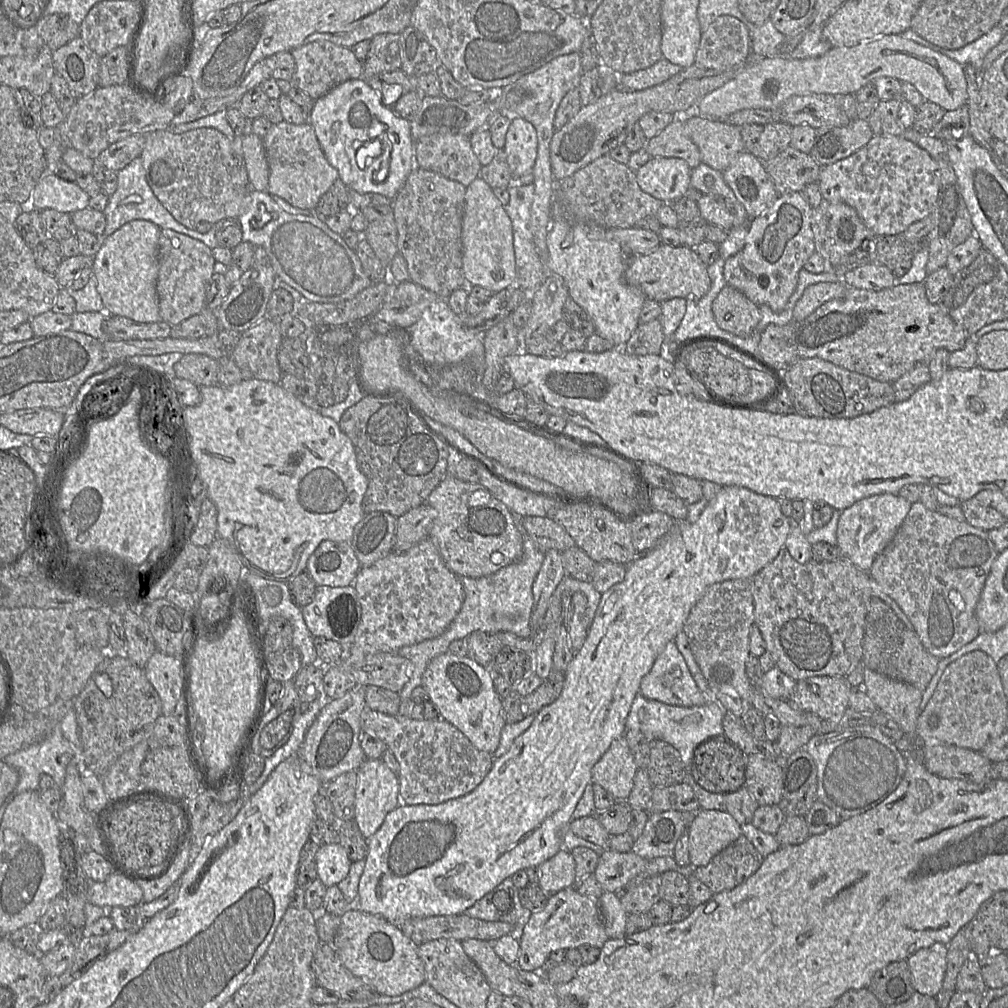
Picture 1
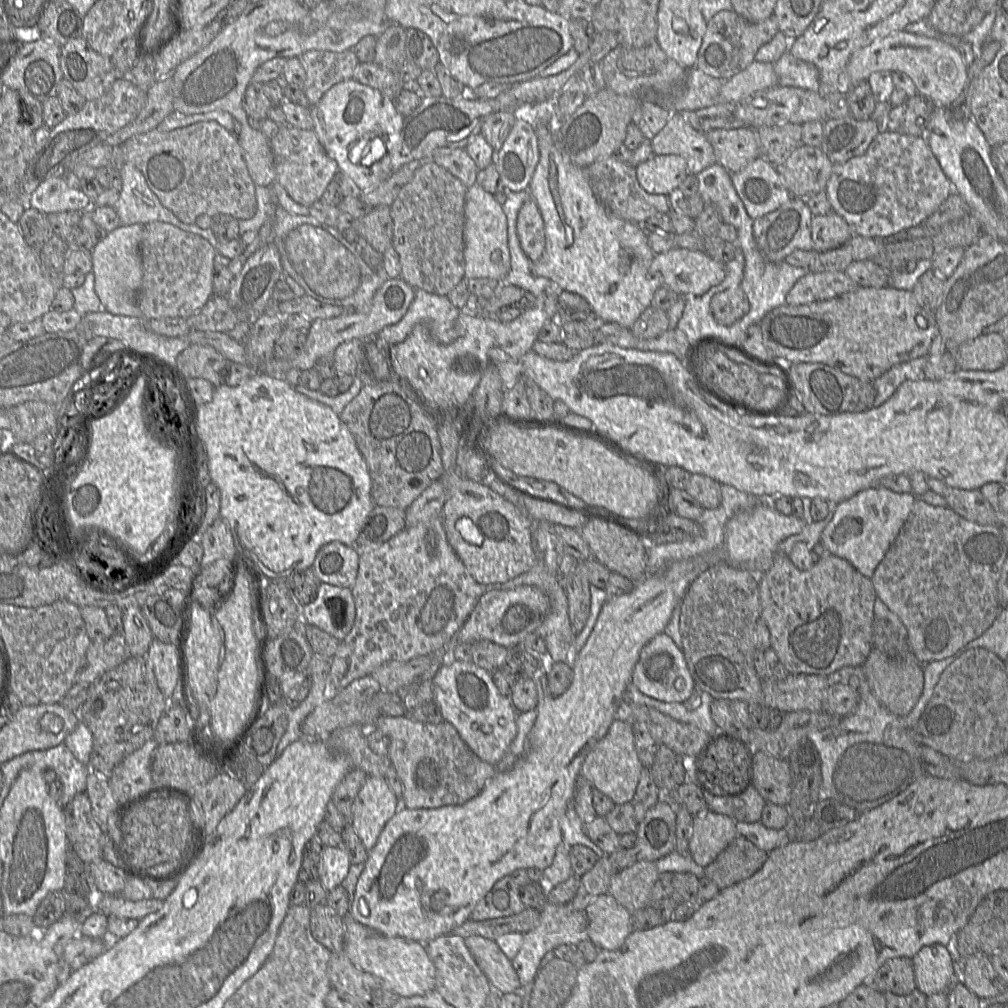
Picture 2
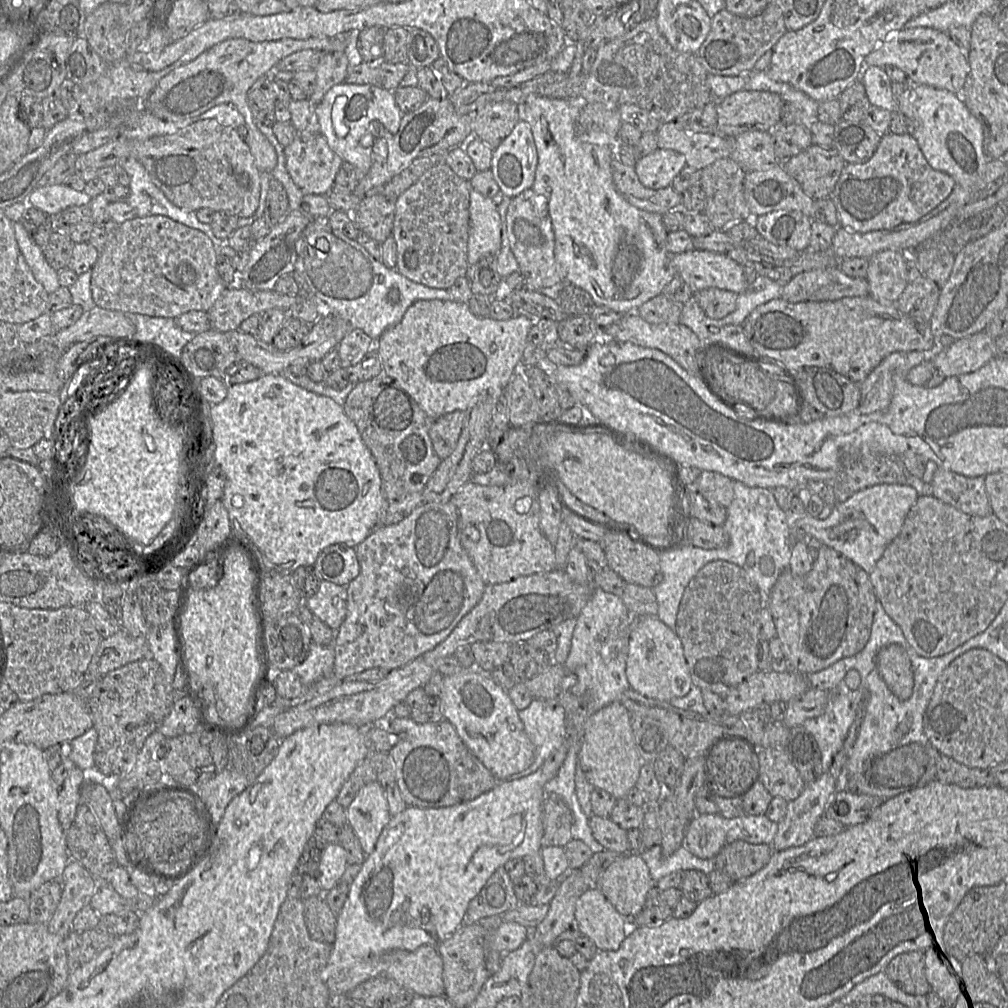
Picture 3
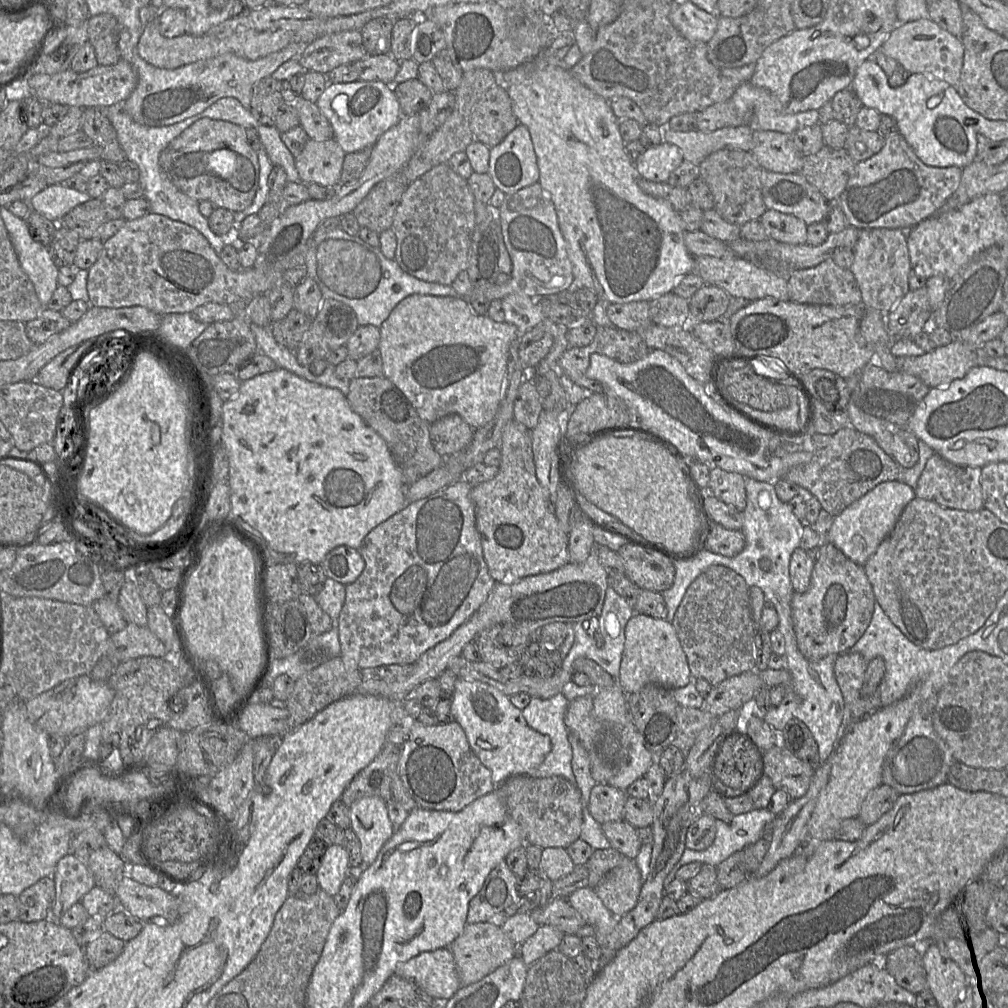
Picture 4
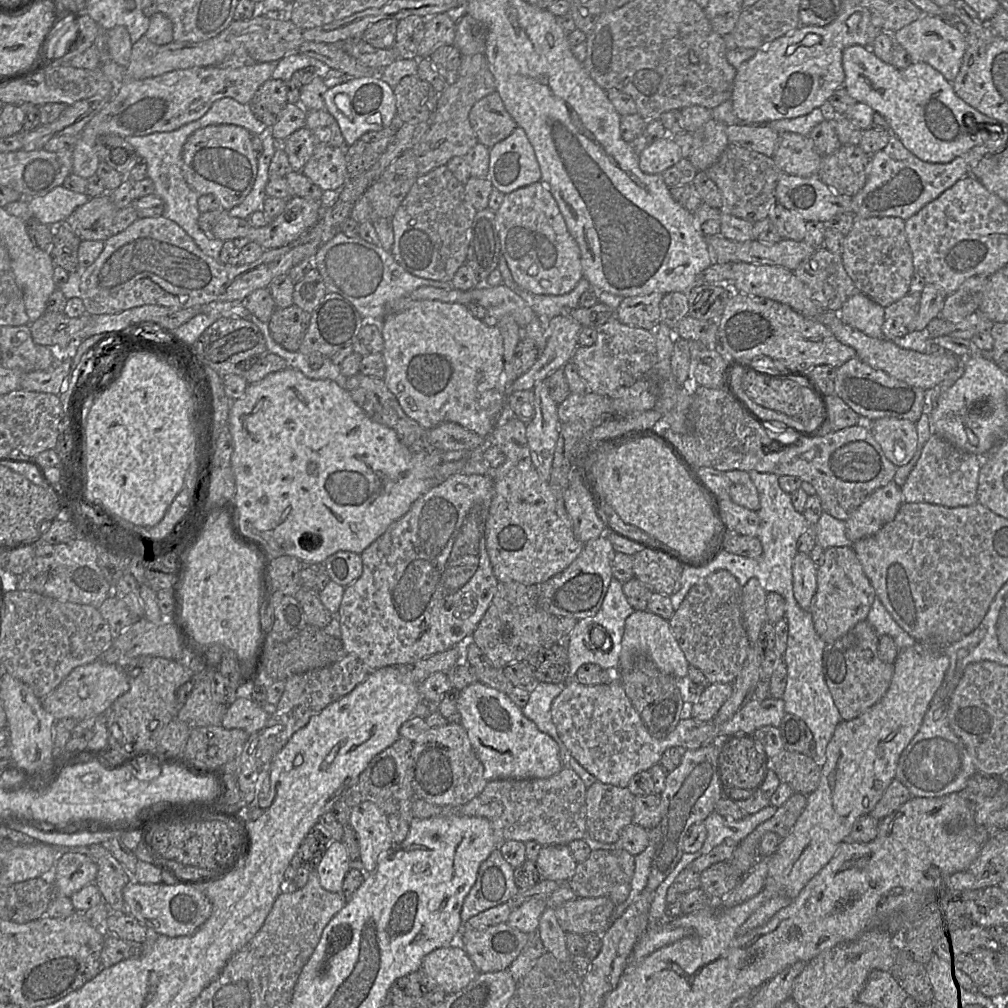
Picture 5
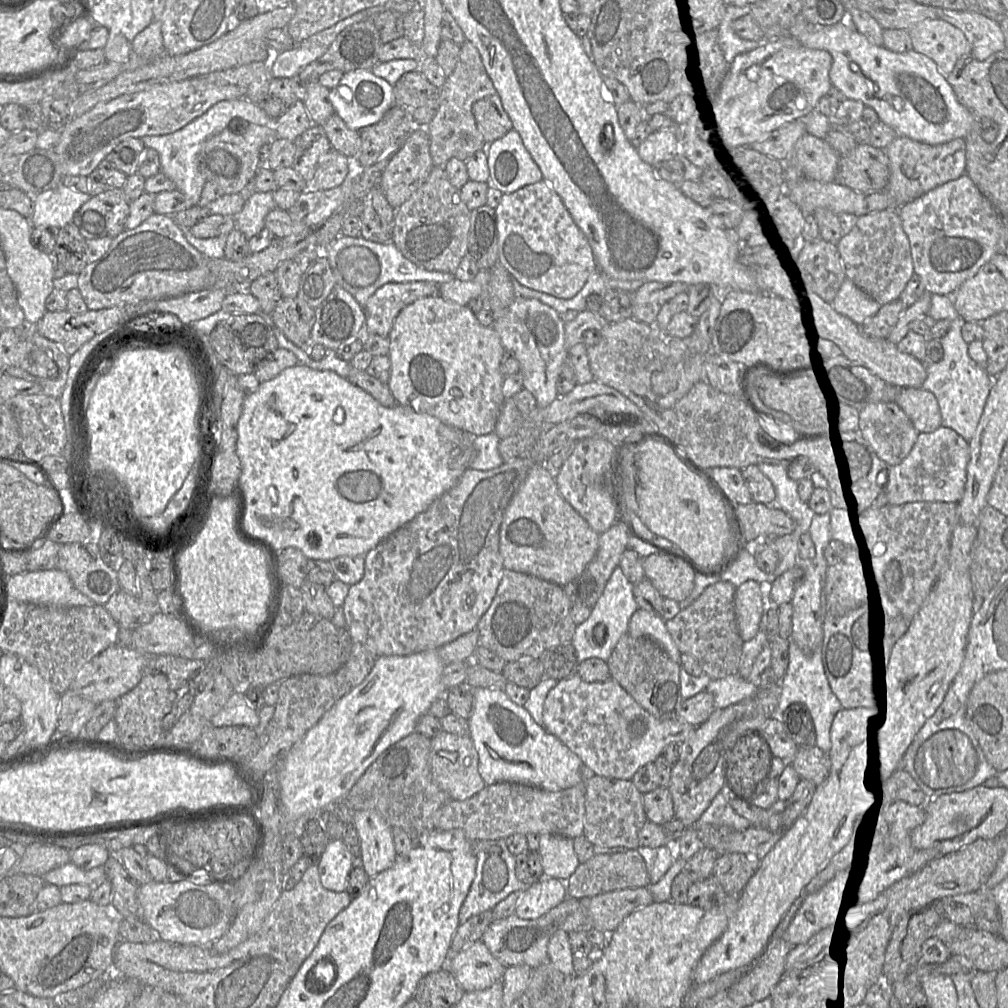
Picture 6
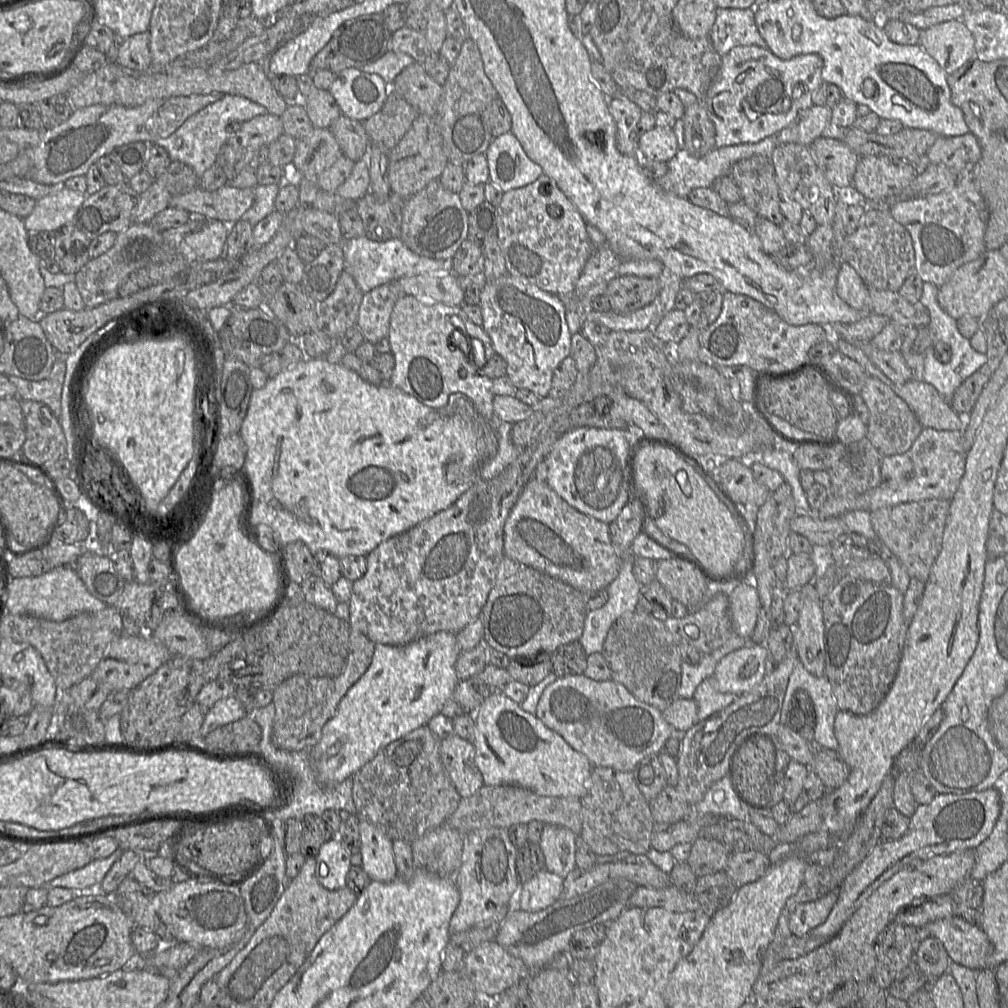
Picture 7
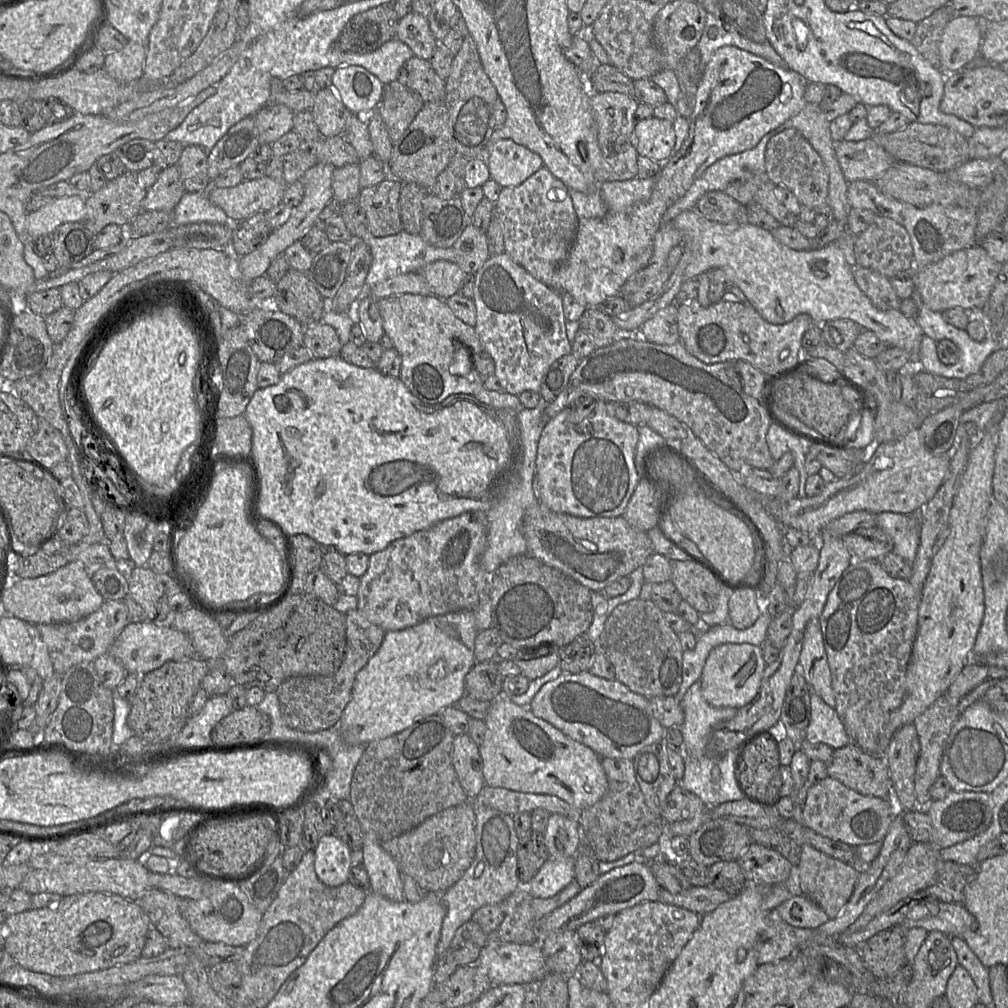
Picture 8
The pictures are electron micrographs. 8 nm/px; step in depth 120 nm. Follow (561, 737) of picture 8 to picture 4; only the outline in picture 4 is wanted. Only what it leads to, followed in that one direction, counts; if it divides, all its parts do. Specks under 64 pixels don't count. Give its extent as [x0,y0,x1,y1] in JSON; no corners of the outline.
[451,678,552,786]

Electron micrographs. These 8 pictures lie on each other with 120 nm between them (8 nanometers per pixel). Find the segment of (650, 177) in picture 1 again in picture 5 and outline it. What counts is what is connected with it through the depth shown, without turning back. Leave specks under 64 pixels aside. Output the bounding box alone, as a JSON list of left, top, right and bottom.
[639,135,682,174]

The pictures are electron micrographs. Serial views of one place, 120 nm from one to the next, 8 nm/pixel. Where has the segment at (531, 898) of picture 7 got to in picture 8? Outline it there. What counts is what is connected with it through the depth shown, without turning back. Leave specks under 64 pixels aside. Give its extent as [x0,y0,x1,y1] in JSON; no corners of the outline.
[523,857,575,898]

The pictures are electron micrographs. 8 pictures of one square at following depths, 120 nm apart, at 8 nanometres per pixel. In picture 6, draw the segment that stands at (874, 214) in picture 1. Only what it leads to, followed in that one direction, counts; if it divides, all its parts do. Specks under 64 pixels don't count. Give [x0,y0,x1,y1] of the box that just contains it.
[885,136,966,207]

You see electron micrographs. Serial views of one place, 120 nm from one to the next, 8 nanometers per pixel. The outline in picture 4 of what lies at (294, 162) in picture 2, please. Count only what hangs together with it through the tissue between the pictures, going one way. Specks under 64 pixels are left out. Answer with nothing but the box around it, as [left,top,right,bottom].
[295,139,346,187]

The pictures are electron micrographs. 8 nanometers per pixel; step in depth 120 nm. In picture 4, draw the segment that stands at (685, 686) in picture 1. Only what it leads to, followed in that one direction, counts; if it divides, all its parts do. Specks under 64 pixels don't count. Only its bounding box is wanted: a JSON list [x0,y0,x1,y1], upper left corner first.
[618,613,692,694]

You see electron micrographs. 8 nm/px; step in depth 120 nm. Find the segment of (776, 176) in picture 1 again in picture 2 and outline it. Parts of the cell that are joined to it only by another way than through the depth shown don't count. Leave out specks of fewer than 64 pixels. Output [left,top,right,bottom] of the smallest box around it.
[775,145,833,199]

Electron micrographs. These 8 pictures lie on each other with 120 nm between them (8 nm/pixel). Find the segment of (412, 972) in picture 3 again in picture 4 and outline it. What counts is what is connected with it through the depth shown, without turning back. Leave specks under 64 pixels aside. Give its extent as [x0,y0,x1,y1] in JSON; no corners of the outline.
[394,948,461,1005]

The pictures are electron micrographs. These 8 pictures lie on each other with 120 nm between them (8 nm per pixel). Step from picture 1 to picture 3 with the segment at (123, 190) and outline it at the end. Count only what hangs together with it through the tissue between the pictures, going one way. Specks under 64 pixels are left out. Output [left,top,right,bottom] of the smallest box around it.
[119,158,223,250]

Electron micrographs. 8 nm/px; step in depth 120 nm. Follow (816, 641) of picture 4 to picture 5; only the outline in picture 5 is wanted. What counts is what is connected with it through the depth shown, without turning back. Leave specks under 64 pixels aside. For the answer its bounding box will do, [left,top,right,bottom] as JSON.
[809,547,876,644]

